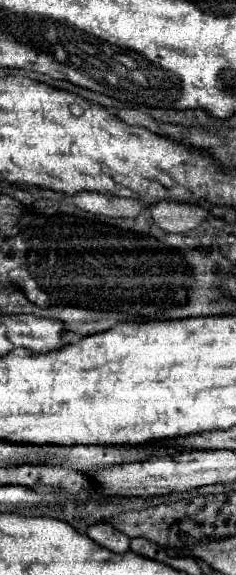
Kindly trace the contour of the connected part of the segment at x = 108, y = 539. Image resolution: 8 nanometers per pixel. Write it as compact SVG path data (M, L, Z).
M99 522L99 524L89 526L87 536L91 540L95 540L99 546L103 546L103 548L115 552L115 554L127 552L129 550L129 542L131 542L127 536L123 536L123 532L115 530L113 524L109 524L109 522Z

